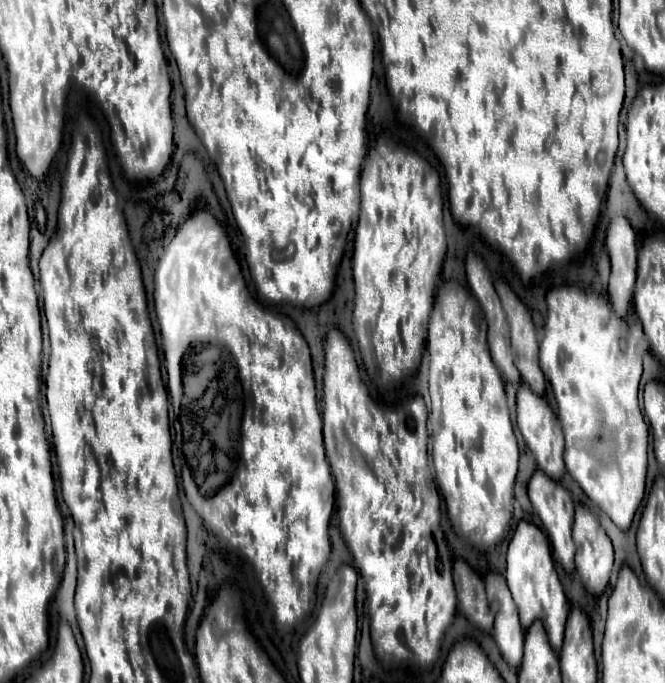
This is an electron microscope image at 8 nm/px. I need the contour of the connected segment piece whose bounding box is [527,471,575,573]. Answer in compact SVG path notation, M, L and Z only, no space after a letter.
M543 471L533 473L533 477L529 479L527 491L529 491L529 501L547 531L547 537L549 537L549 543L553 549L553 557L567 573L573 573L575 571L575 563L573 563L575 545L573 545L573 537L571 537L571 527L573 527L573 509L575 507L573 507L571 493L565 491L557 481L551 481Z

